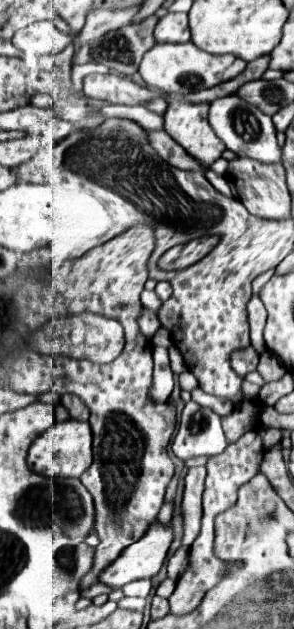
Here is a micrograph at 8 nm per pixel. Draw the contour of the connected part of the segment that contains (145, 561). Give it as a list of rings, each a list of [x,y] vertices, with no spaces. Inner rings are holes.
[[[154,522],[136,544],[122,550],[122,554],[98,574],[98,580],[110,588],[122,588],[132,580],[156,576],[164,564],[170,542],[172,526]]]

